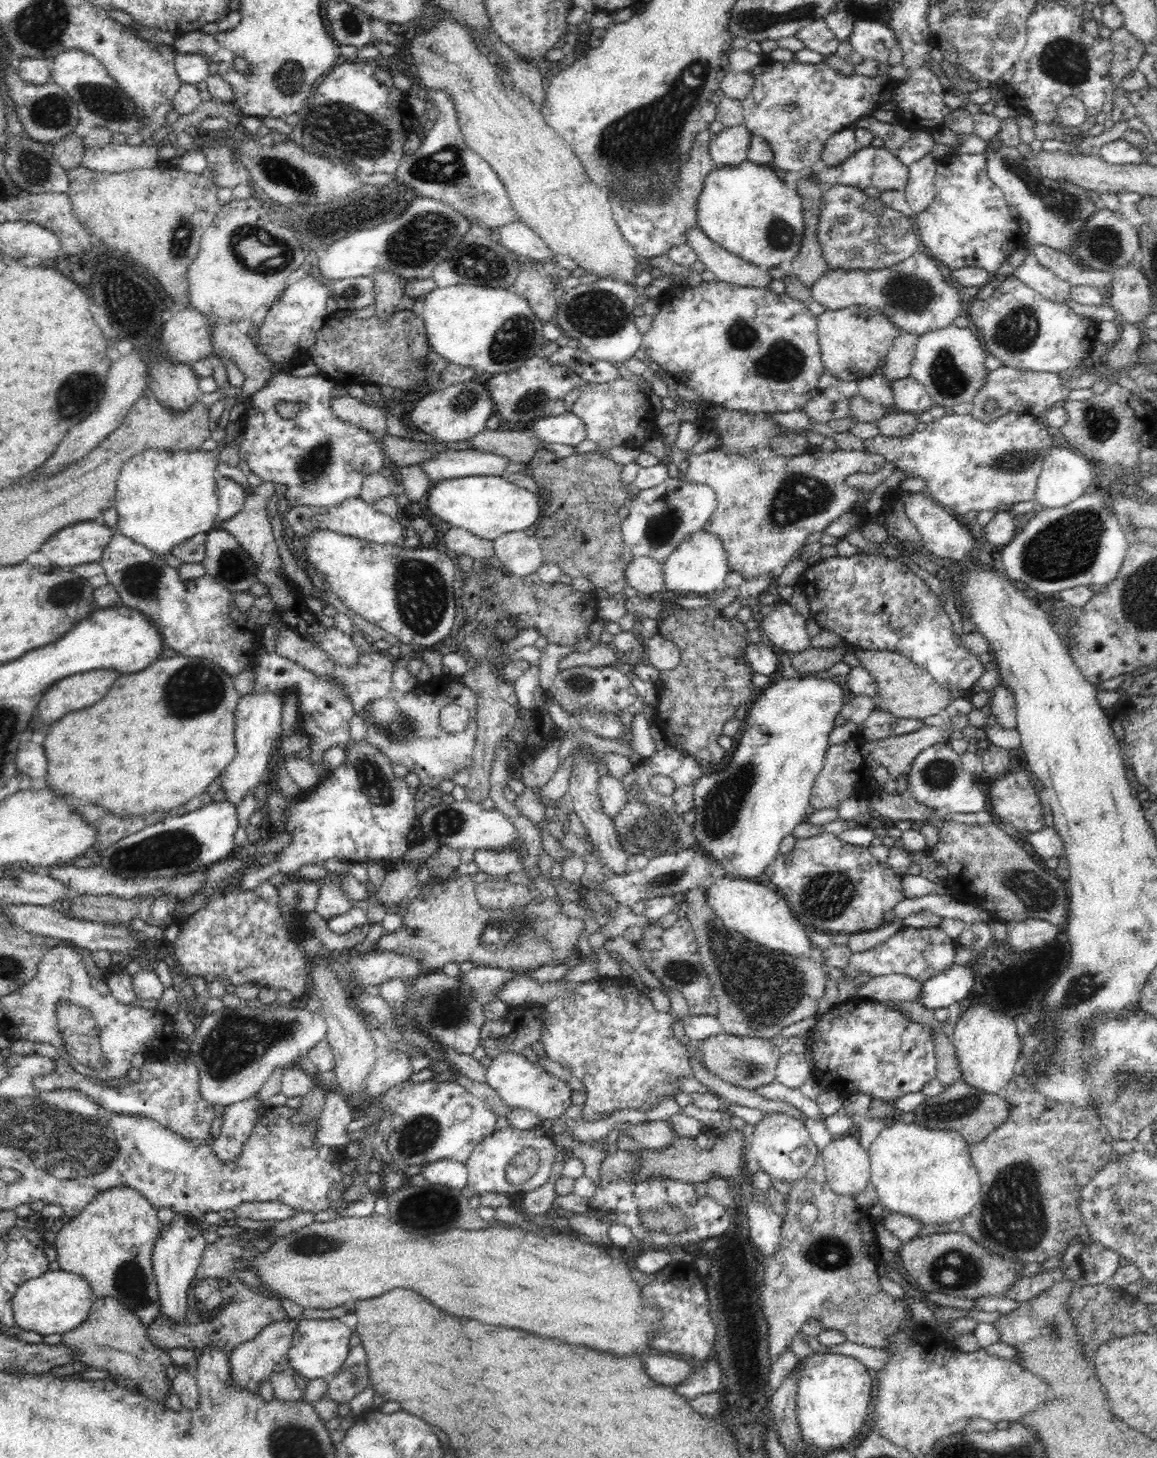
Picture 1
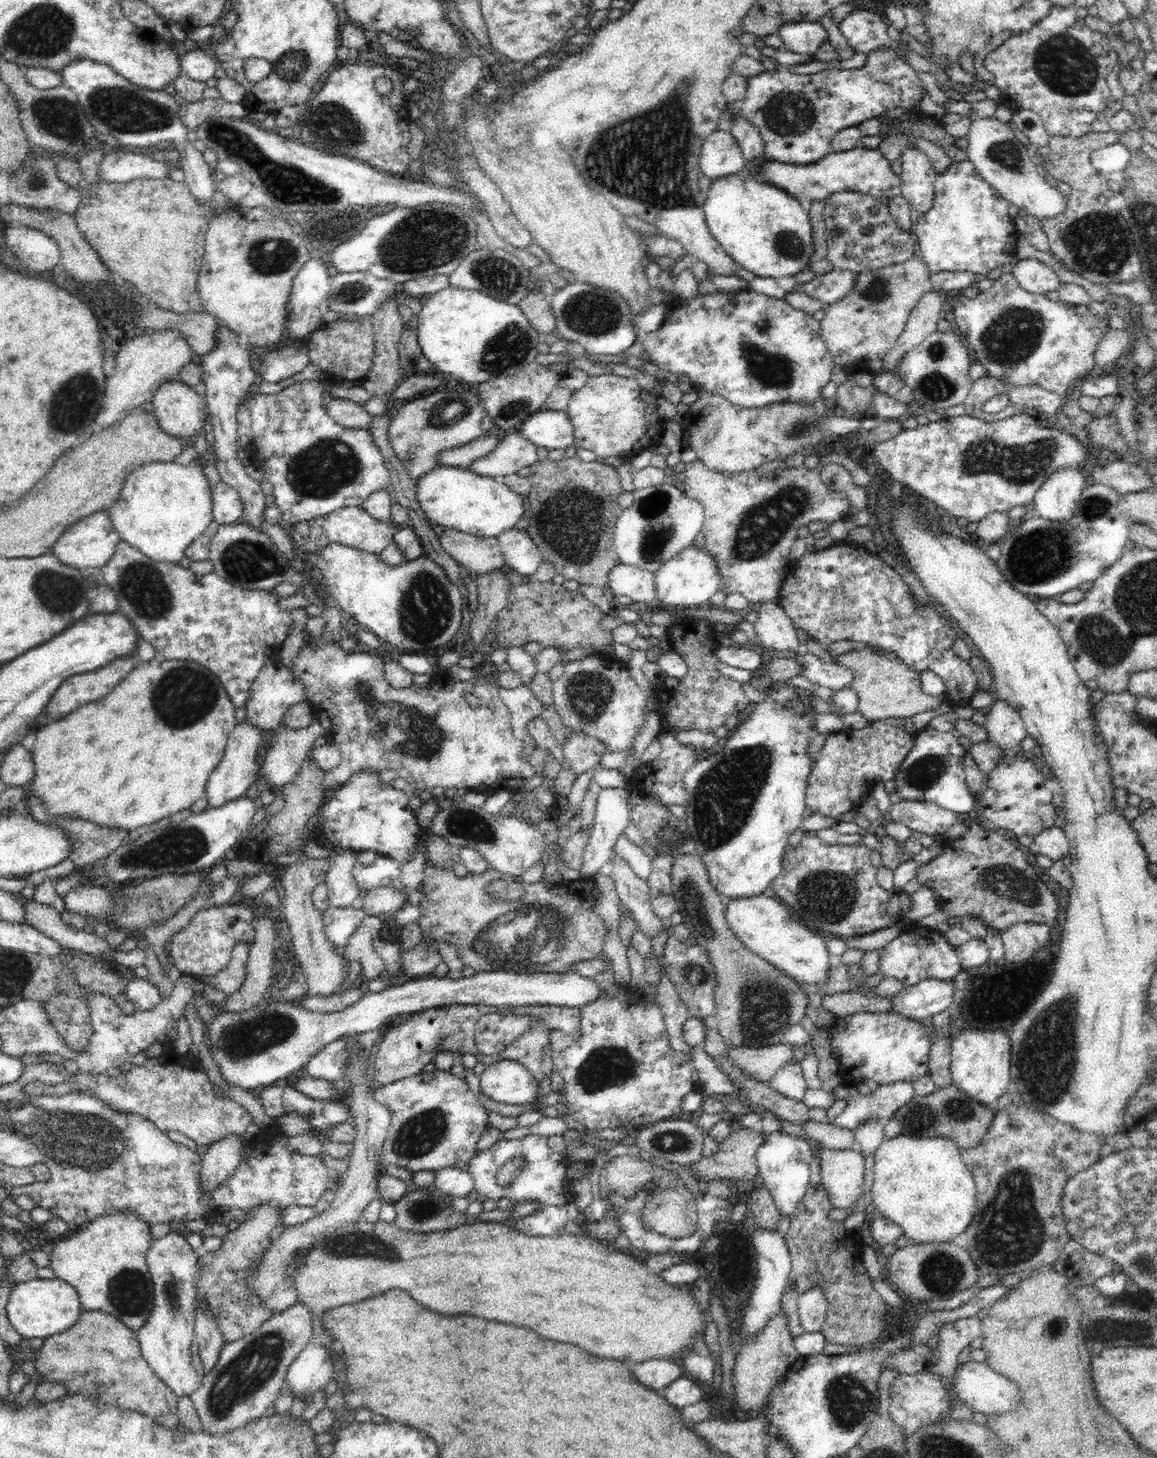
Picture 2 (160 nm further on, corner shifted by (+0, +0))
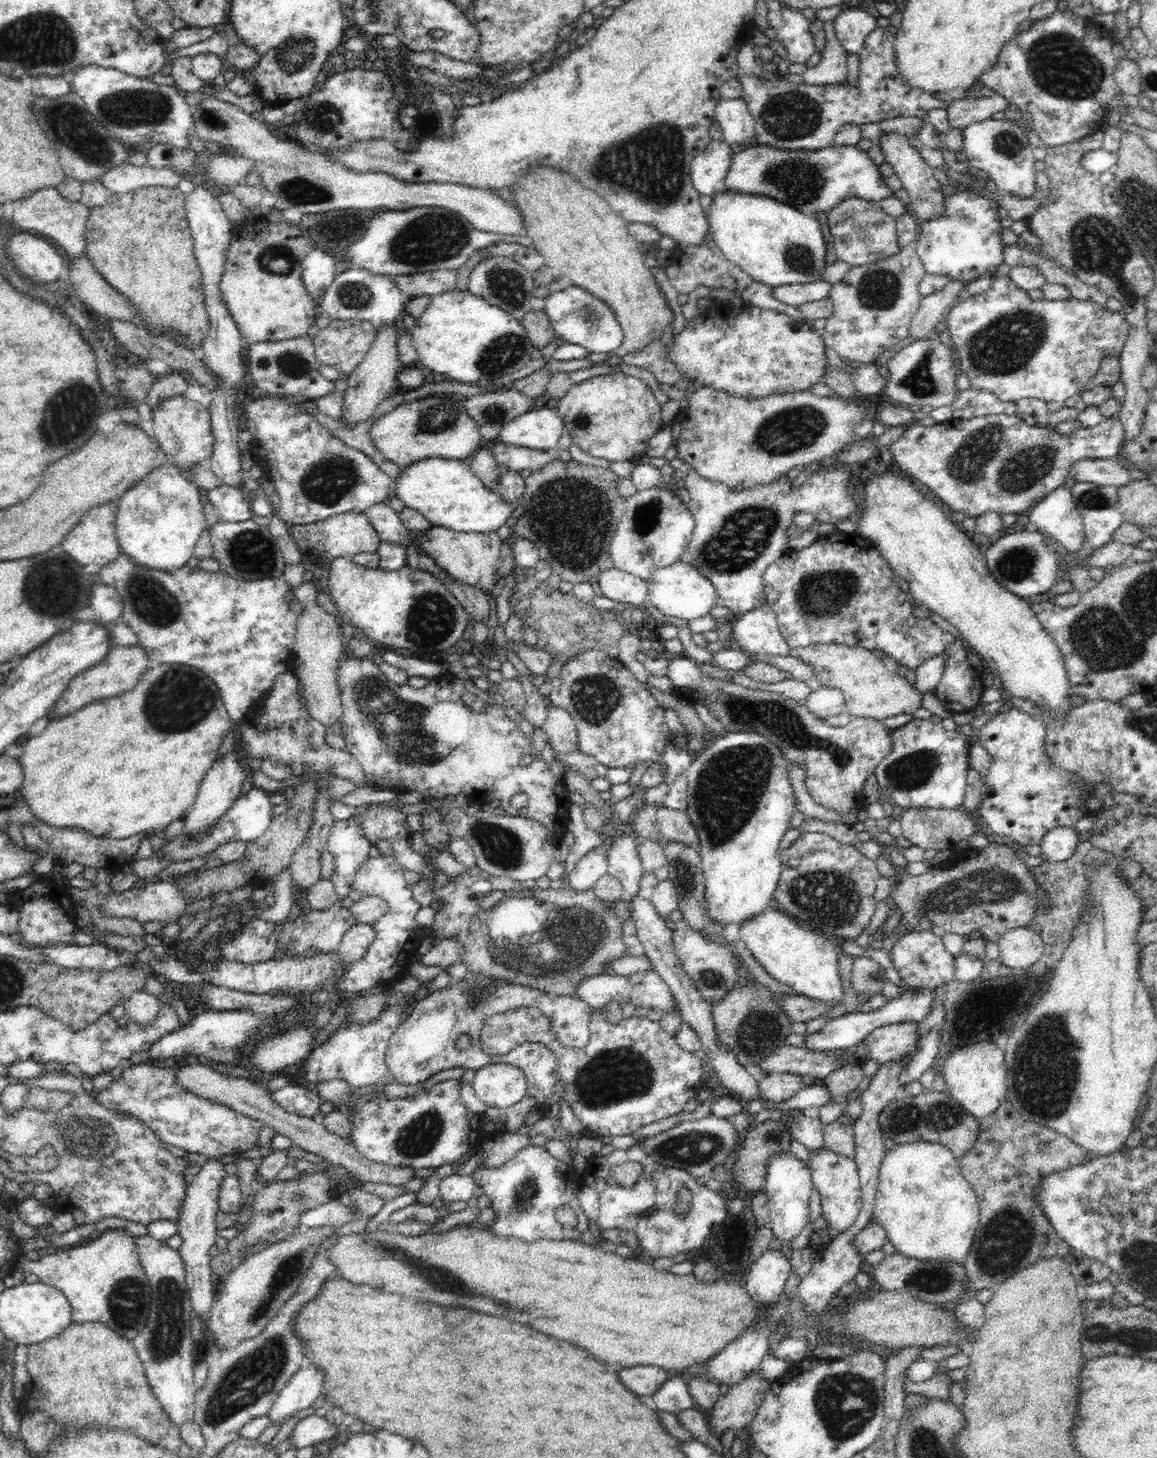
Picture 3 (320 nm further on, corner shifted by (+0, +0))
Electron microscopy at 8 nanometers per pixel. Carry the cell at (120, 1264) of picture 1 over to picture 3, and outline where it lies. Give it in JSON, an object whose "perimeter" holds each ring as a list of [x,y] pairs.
{"perimeter":[[[108,1229],[76,1246],[59,1250],[50,1249],[46,1256],[39,1259],[28,1260],[28,1257],[20,1254],[15,1264],[17,1271],[34,1274],[40,1283],[54,1287],[66,1296],[72,1307],[72,1323],[74,1324],[104,1323],[122,1338],[133,1340],[148,1321],[151,1310],[149,1281],[140,1263],[136,1240],[125,1229]]]}

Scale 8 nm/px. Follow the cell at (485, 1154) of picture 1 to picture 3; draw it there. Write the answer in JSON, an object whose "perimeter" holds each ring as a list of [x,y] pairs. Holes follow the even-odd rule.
{"perimeter":[[[528,1144],[502,1166],[492,1168],[482,1166],[482,1168],[476,1168],[473,1173],[473,1179],[476,1181],[479,1192],[483,1192],[490,1198],[489,1206],[494,1210],[495,1218],[485,1226],[494,1232],[496,1236],[520,1239],[526,1243],[537,1242],[538,1239],[580,1241],[582,1234],[589,1231],[589,1218],[580,1206],[577,1195],[578,1189],[584,1185],[583,1179],[577,1179],[577,1175],[574,1173],[571,1165],[550,1155],[544,1149],[544,1146]],[[564,1205],[570,1207],[576,1213],[576,1219],[578,1219],[576,1228],[563,1226],[557,1220],[555,1210]]]}

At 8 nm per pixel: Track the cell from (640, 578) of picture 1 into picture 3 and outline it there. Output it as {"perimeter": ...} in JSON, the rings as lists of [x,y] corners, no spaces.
{"perimeter":[[[612,568],[602,573],[597,583],[602,594],[614,602],[636,607],[647,602],[647,581],[628,572]]]}

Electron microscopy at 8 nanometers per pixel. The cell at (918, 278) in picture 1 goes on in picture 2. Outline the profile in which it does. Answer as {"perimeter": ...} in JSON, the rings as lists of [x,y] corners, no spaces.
{"perimeter":[[[833,268],[830,272],[818,276],[812,282],[804,282],[804,284],[796,284],[793,287],[795,291],[806,293],[809,297],[824,302],[827,306],[832,306],[840,299],[850,294],[850,290],[856,284],[856,276],[848,270],[840,271]]]}

